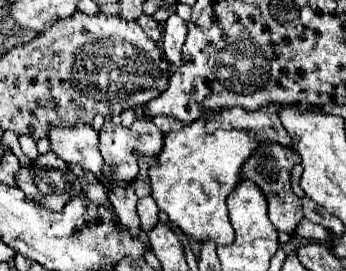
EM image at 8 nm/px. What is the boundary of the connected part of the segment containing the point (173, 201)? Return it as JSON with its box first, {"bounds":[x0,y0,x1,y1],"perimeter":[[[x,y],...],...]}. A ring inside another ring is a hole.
{"bounds":[149,109,259,245],"perimeter":[[[205,109],[199,121],[185,125],[179,131],[165,135],[165,145],[157,155],[157,165],[149,169],[153,199],[161,211],[169,215],[183,233],[197,241],[213,239],[217,245],[233,243],[233,227],[227,219],[227,195],[235,191],[241,179],[241,169],[251,157],[251,151],[259,147],[255,133],[235,133],[235,131],[215,131],[207,133],[207,113],[217,113],[219,109]]]}

